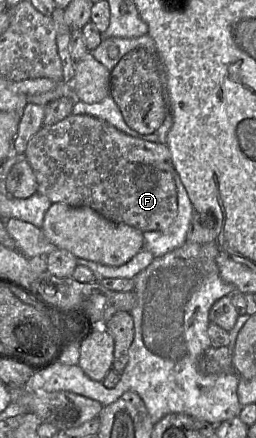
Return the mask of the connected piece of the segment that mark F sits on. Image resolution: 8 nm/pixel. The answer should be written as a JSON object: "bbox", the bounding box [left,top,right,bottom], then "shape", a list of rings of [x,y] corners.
{"bbox":[24,114,178,233],"shape":[[[71,114],[55,124],[42,127],[28,142],[24,155],[35,173],[37,191],[48,197],[51,203],[89,207],[114,223],[129,225],[142,233],[167,230],[176,218],[178,204],[174,173],[177,172],[165,143],[127,135],[91,115]]]}

